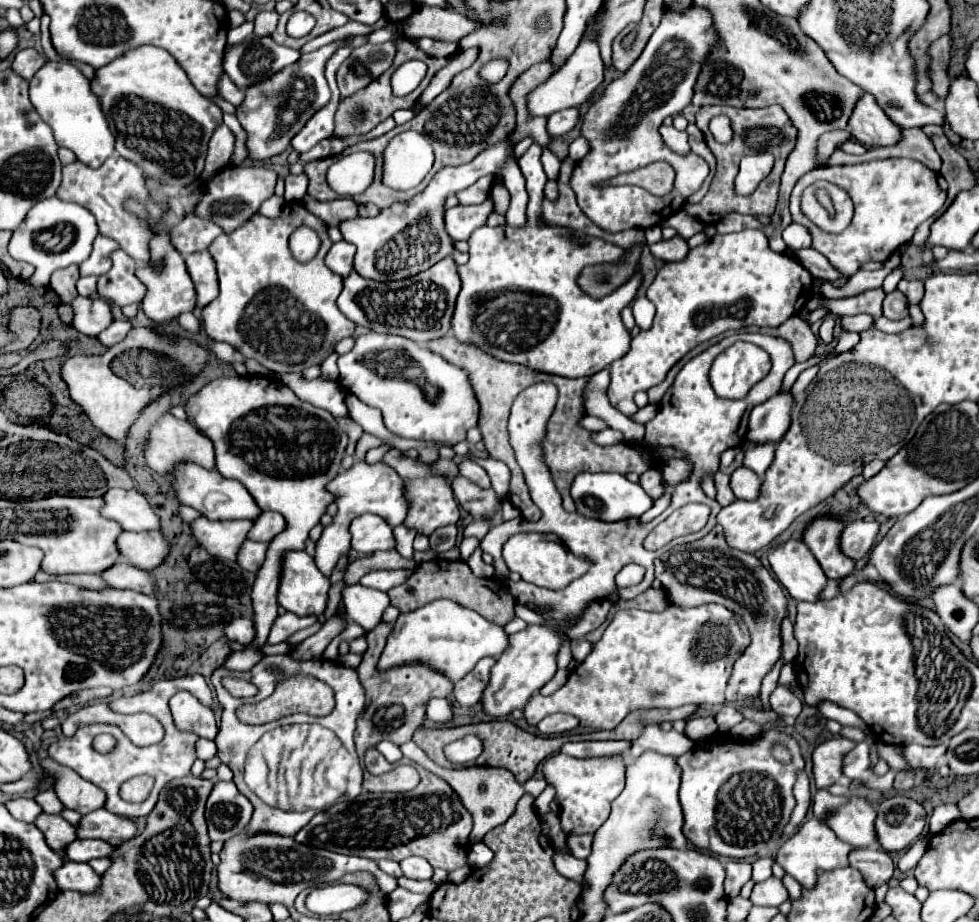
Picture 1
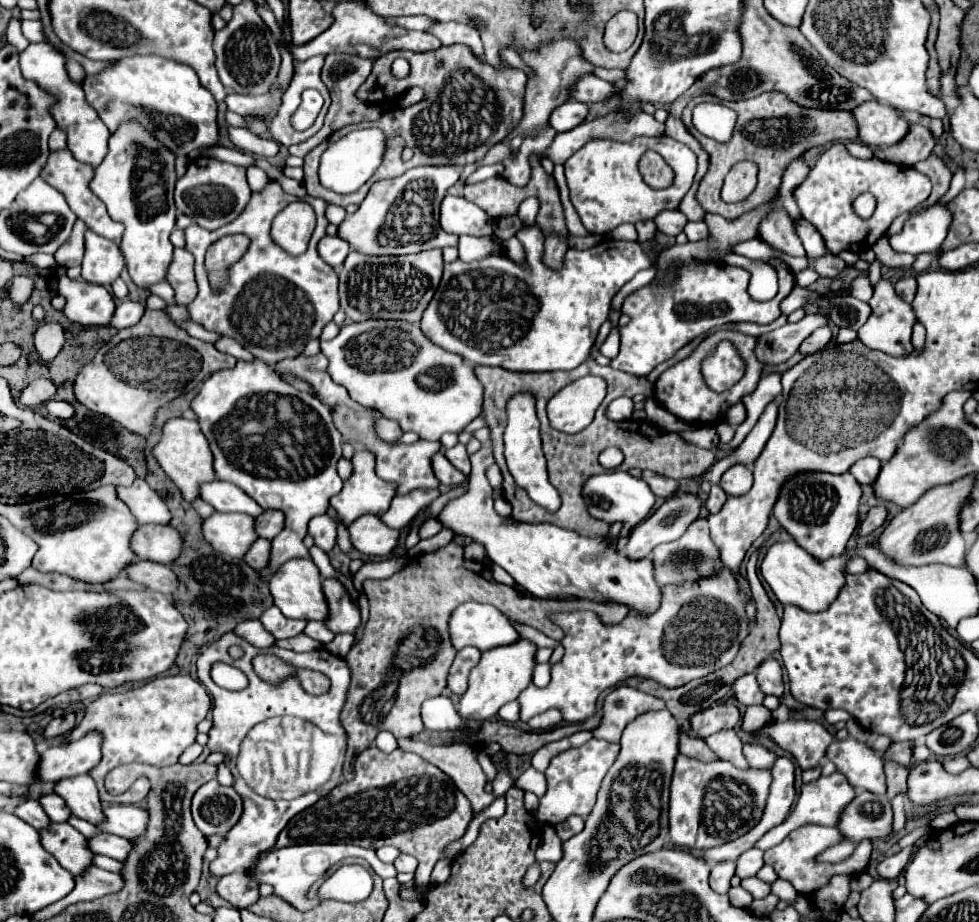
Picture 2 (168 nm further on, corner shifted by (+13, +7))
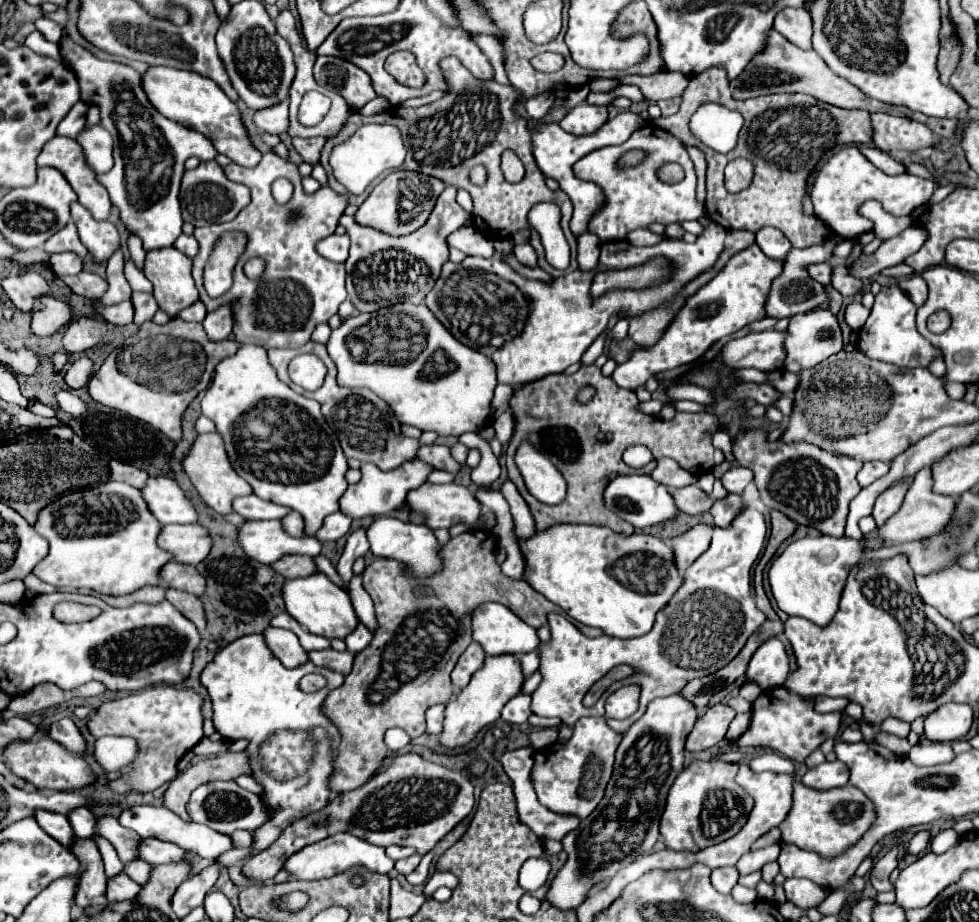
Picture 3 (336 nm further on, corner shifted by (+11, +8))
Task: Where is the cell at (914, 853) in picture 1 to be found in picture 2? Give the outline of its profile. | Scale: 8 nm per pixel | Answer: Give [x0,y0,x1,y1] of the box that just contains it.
[930,811,960,831]

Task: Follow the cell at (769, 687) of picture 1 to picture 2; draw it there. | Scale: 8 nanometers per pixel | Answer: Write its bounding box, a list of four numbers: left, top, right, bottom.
[742,705,771,732]

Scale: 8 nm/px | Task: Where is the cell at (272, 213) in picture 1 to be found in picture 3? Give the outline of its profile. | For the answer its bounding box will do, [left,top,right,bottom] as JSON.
[141,67,261,169]

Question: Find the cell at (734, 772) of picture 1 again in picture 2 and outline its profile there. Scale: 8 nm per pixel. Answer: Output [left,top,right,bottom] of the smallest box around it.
[669,754,769,850]

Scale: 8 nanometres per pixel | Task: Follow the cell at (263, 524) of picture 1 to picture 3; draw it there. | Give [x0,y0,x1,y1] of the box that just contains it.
[281,511,303,537]

